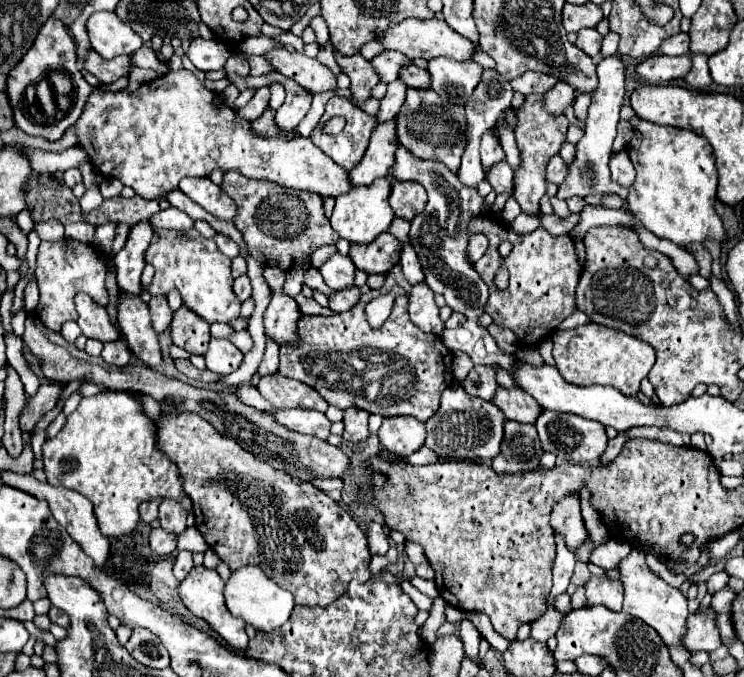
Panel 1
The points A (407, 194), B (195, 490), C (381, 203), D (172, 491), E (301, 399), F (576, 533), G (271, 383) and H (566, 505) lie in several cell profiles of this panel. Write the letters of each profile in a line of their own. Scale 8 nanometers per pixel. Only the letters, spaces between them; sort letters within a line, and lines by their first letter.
A
B
C
D
E G
F H

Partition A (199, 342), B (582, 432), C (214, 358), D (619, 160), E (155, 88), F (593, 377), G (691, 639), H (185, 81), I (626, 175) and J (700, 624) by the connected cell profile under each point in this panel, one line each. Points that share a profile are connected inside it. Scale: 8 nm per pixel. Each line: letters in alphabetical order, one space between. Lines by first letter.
A
B
C
D I
E H
F
G J

